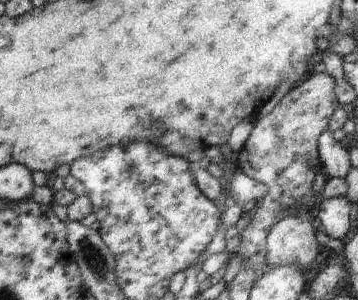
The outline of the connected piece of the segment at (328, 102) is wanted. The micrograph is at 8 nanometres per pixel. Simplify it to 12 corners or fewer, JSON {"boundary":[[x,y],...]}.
{"boundary":[[314,74],[256,120],[239,152],[269,185],[241,232],[242,268],[262,277],[285,211],[314,207],[320,139],[341,106]]}

